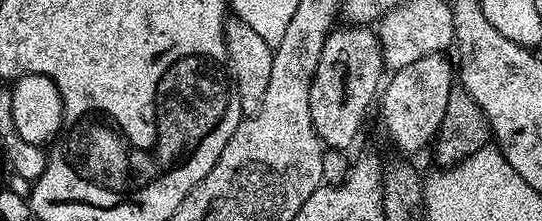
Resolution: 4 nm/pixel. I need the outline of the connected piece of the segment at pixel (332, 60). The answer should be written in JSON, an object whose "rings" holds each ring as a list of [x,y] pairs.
{"rings":[[[342,25],[327,35],[310,90],[312,125],[327,148],[347,149],[357,141],[362,118],[379,94],[382,71],[382,47],[369,26]]]}

